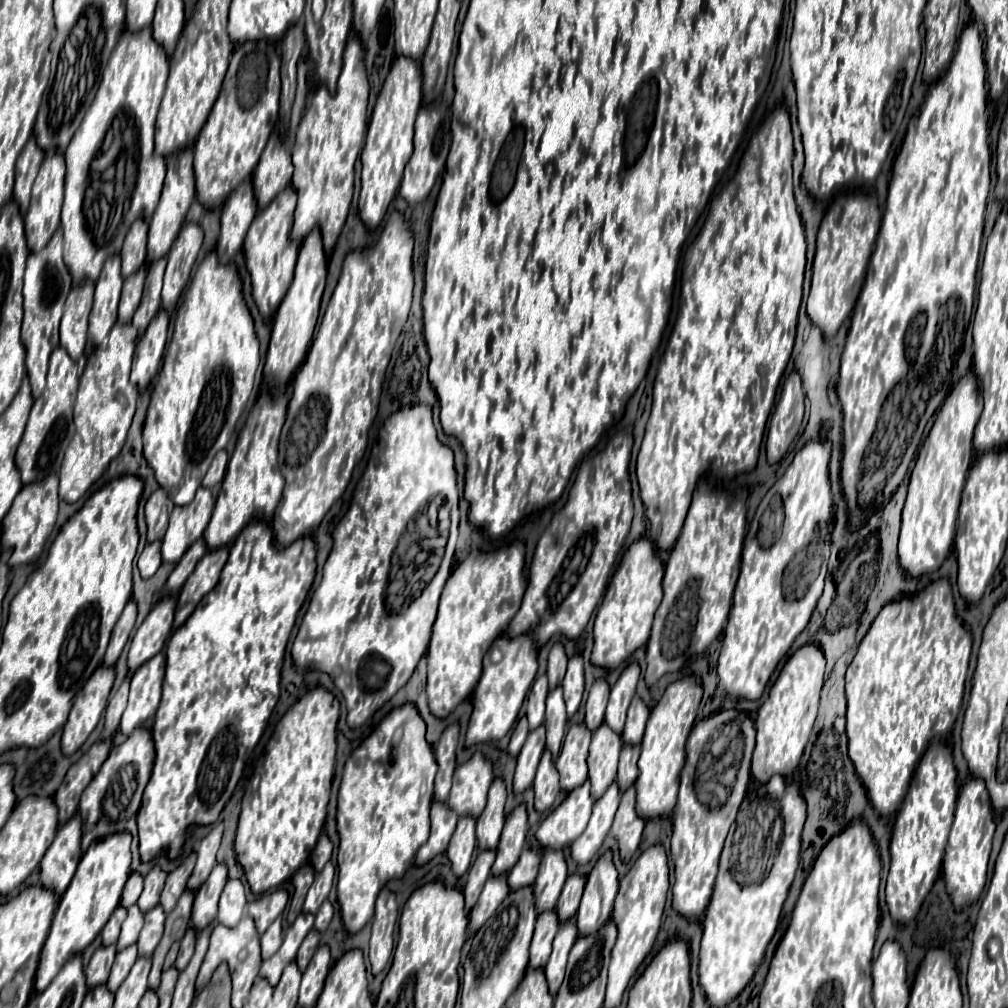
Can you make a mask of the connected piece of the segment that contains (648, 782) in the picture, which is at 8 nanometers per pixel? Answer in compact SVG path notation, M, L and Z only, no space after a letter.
M686 675L674 683L670 683L656 703L656 707L650 711L644 739L642 739L642 753L638 759L640 775L636 779L636 809L640 817L652 819L658 815L668 815L676 805L678 785L680 785L680 771L684 767L684 745L688 739L688 733L694 725L696 711L702 699L702 687L700 681L694 675Z

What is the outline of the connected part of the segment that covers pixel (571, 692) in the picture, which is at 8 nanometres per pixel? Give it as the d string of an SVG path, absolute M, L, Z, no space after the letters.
M576 653L568 659L568 671L562 681L562 687L564 687L564 701L566 701L568 717L572 717L576 713L576 709L580 707L580 701L584 695L584 667L582 667L580 653Z

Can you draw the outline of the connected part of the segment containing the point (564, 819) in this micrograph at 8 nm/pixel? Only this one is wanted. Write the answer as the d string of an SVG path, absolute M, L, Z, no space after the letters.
M590 781L572 789L568 797L540 823L536 831L540 845L562 849L564 845L570 845L574 839L578 839L588 825L592 803L594 799L590 795Z

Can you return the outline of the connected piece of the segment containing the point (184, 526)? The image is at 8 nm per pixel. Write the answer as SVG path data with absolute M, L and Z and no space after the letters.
M200 487L196 491L196 497L190 505L174 507L170 513L168 529L162 539L162 561L166 563L178 563L184 551L202 537L210 515L214 509L214 499L210 489Z

